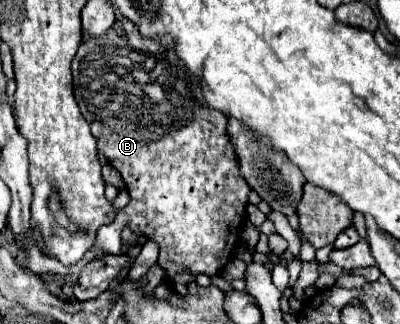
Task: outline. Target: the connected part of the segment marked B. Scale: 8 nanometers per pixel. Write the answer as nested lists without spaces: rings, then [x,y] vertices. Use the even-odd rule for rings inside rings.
[[[118,18],[112,24],[110,32],[106,32],[106,36],[94,38],[94,36],[86,36],[86,32],[82,32],[80,48],[78,48],[78,52],[76,52],[74,60],[72,60],[72,78],[74,78],[74,96],[76,96],[76,102],[80,106],[82,116],[88,120],[88,124],[92,128],[92,134],[96,136],[98,150],[102,150],[106,154],[106,158],[110,160],[110,164],[122,174],[122,180],[124,180],[126,190],[130,194],[128,206],[122,208],[116,214],[114,222],[120,222],[122,228],[130,228],[134,234],[142,234],[148,240],[152,240],[152,242],[158,244],[158,248],[160,248],[158,264],[166,270],[168,282],[172,284],[172,288],[178,294],[186,294],[186,284],[194,280],[194,274],[208,274],[208,276],[220,274],[224,270],[224,266],[234,256],[232,248],[238,242],[240,224],[242,224],[242,220],[246,216],[246,204],[248,204],[250,186],[246,184],[246,180],[238,172],[238,160],[236,160],[236,154],[234,154],[234,146],[230,144],[230,138],[226,134],[226,116],[222,116],[222,112],[214,112],[214,110],[206,108],[198,76],[194,76],[192,72],[188,72],[188,68],[182,64],[182,60],[178,60],[178,56],[176,56],[174,50],[164,48],[156,40],[152,42],[146,36],[140,36],[140,32],[138,32],[138,28],[136,28],[136,24],[132,20]],[[116,64],[120,64],[120,76],[112,70],[112,66],[116,66]]]

